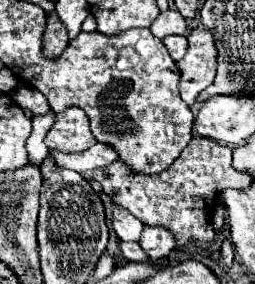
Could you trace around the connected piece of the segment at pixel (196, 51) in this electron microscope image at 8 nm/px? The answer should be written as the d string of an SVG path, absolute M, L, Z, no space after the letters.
M194 25L188 35L188 51L178 65L180 71L180 97L186 105L196 103L196 95L212 85L216 77L216 43L212 31L204 25Z

